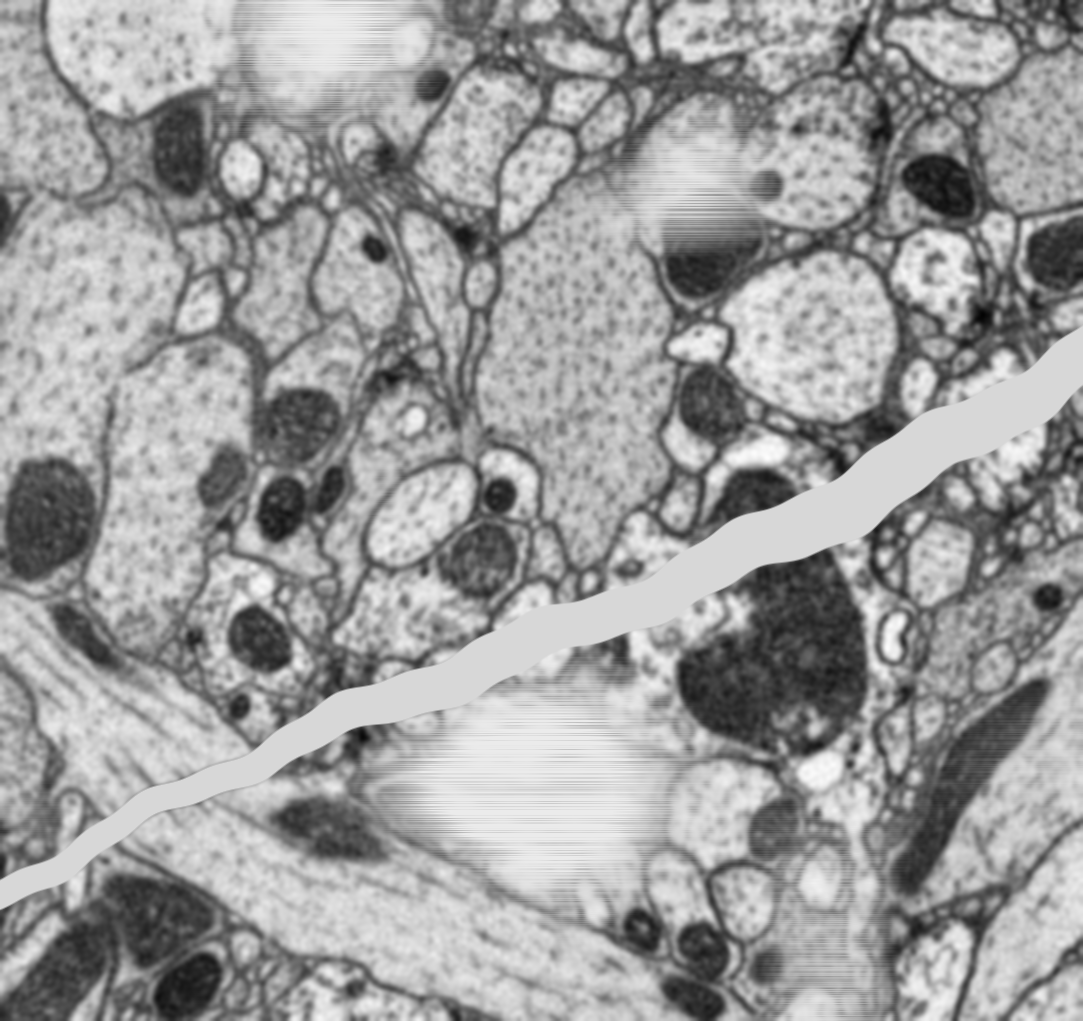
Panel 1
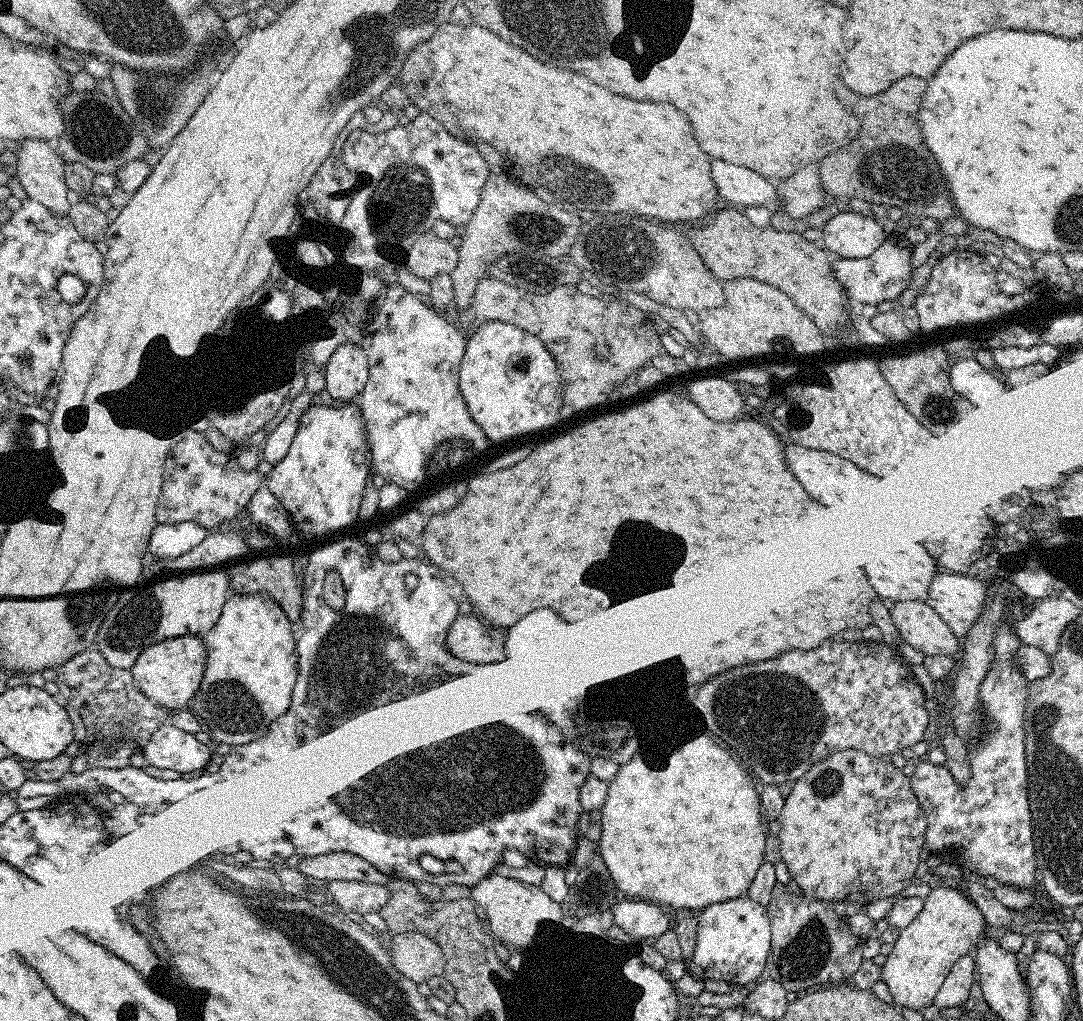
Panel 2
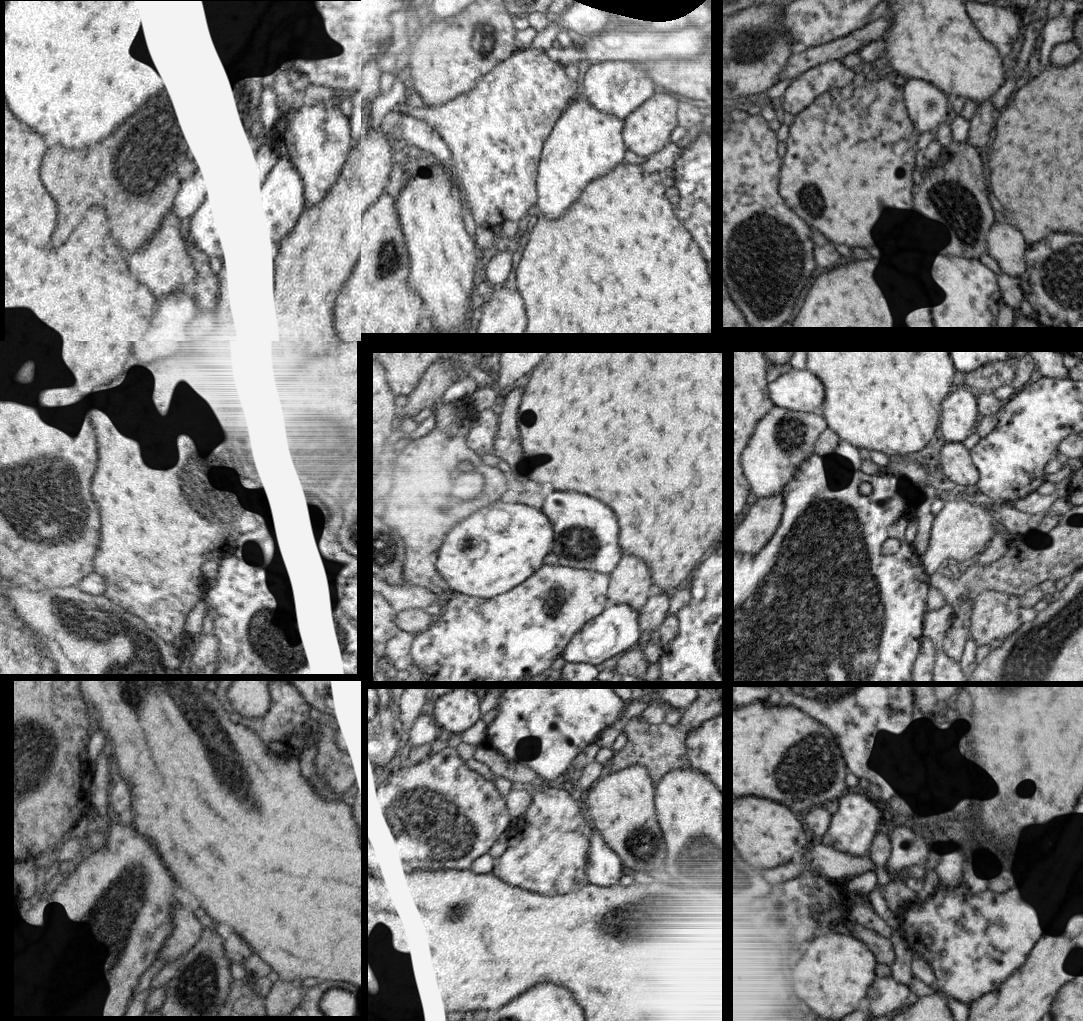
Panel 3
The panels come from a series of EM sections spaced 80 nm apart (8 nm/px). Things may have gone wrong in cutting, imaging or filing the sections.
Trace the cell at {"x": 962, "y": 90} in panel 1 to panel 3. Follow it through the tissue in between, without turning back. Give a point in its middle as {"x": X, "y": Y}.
{"x": 929, "y": 38}

